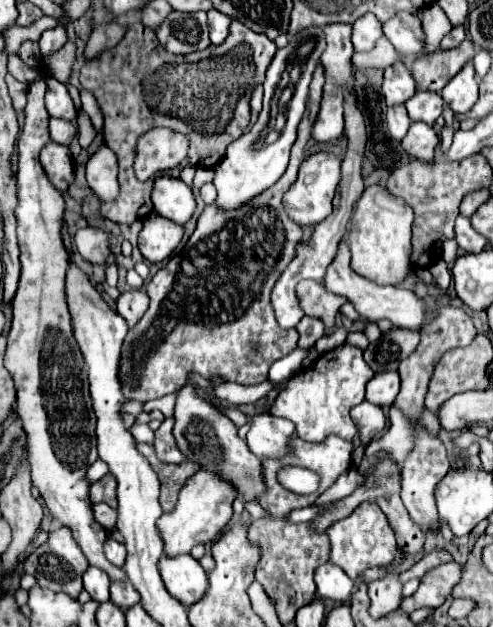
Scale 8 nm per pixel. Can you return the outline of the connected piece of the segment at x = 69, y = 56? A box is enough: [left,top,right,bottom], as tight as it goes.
[44,41,76,83]

